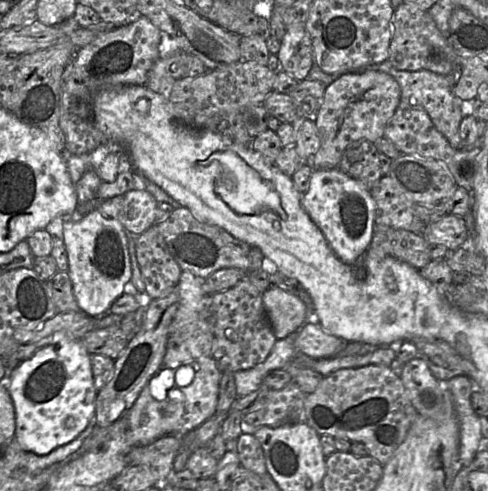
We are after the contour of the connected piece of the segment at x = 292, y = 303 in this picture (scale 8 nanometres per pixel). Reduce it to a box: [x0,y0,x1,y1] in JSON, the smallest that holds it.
[262,289,307,339]

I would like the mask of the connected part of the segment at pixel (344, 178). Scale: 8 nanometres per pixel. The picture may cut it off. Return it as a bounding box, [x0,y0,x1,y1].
[302,168,375,266]

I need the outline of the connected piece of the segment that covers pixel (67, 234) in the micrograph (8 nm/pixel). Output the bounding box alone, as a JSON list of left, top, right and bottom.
[63,196,131,317]

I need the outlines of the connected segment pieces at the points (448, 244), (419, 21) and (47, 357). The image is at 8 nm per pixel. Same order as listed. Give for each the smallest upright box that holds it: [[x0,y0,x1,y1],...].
[[421,214,469,250],[388,1,456,76],[6,339,97,455]]

